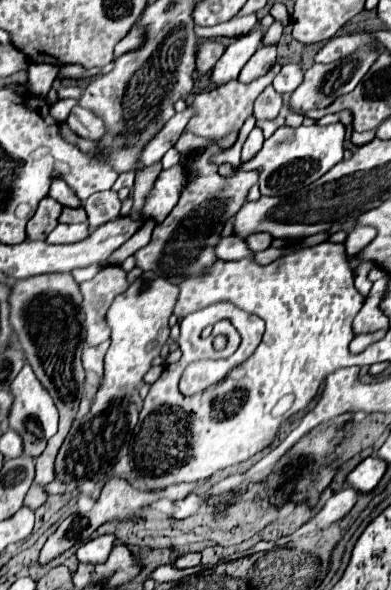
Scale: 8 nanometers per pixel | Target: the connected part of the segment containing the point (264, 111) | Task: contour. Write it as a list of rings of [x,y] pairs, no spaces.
[[[268,86],[258,100],[254,102],[254,116],[256,118],[276,118],[282,110],[282,96],[278,92],[274,92],[273,86]]]

